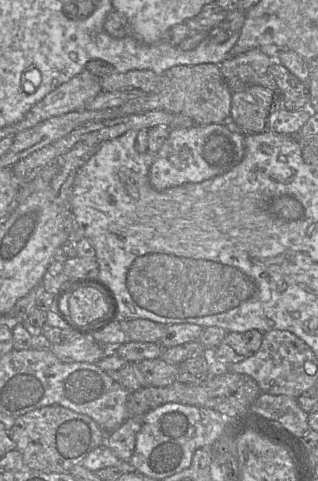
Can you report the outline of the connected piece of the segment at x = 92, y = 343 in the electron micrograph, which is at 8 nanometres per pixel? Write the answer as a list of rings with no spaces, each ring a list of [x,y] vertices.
[[[79,336],[65,344],[51,344],[49,350],[65,363],[97,363],[107,352],[92,336]]]

